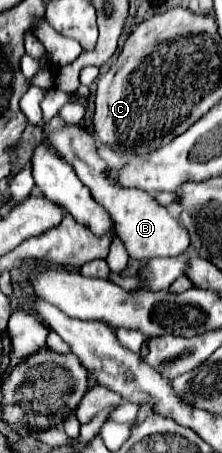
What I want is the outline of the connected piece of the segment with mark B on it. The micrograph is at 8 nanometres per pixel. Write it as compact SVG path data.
M30 85L30 89L26 91L26 95L20 101L22 113L26 115L30 125L40 127L46 133L48 143L76 171L78 179L90 189L94 201L106 209L106 213L110 215L110 219L114 223L114 233L124 243L128 255L136 261L150 261L154 257L176 257L178 253L184 253L190 245L190 237L188 237L186 229L182 225L178 225L178 221L166 211L166 207L156 203L156 199L152 199L146 191L134 189L134 187L122 187L122 185L110 181L110 177L106 175L108 165L98 155L94 139L86 131L86 127L70 125L70 123L62 121L60 115L52 117L50 121L44 121L44 115L40 109L44 95L46 95L46 89Z

